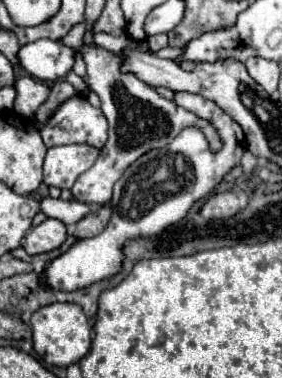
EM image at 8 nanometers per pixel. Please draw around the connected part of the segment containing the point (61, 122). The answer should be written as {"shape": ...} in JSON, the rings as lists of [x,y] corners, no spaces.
{"shape":[[[75,95],[59,105],[41,129],[41,137],[47,147],[85,143],[103,149],[107,141],[107,119],[101,109],[93,107],[83,95]]]}

